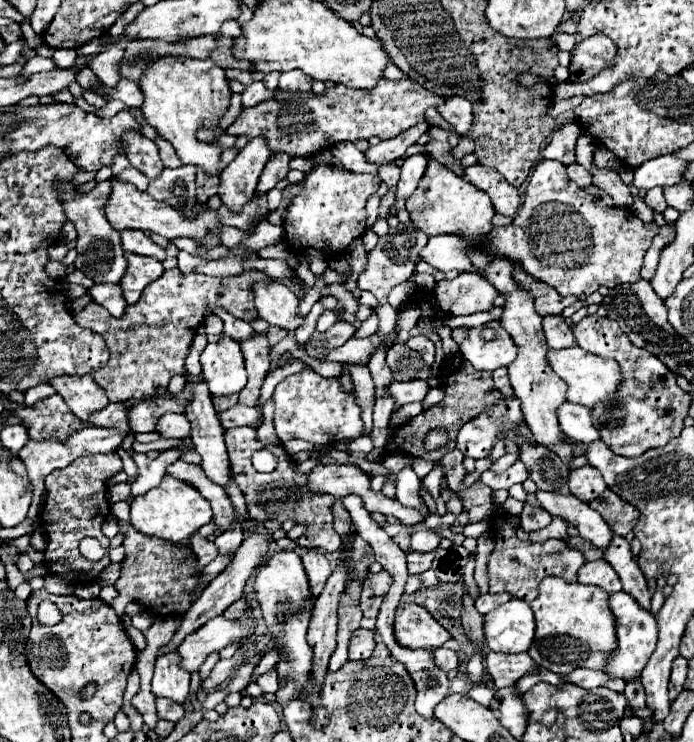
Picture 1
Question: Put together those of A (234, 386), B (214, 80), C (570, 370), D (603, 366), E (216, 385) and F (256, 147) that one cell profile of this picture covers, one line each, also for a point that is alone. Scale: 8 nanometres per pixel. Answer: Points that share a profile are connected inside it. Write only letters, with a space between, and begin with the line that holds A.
A E
B
C D
F

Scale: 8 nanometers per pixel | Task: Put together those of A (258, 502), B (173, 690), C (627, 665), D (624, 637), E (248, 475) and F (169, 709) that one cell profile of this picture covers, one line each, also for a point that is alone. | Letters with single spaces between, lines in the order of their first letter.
A E
B
C D
F

